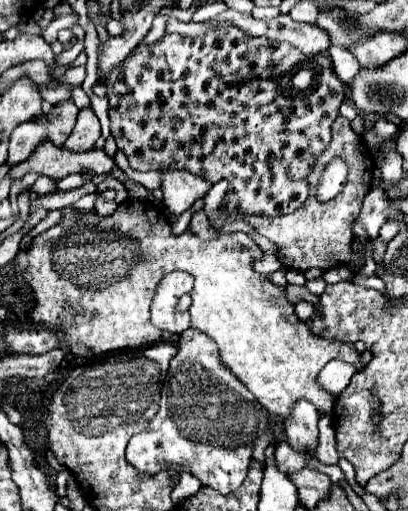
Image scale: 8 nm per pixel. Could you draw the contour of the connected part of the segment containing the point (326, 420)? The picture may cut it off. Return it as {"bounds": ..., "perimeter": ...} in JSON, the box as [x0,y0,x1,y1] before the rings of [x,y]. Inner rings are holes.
{"bounds":[314,416,338,464],"perimeter":[[[322,416],[318,422],[318,448],[314,450],[314,458],[320,464],[336,464],[338,462],[338,452],[336,452],[336,442],[334,442],[334,428],[332,428],[332,418]]]}

